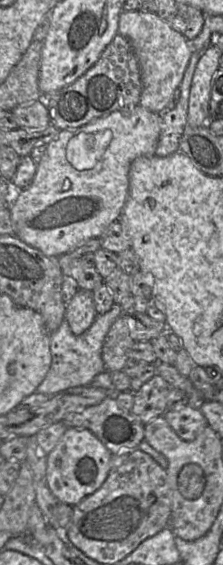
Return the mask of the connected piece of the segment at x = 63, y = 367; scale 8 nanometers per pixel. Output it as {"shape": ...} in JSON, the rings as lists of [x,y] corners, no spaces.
{"shape":[[[114,303],[109,311],[97,314],[92,325],[82,334],[75,335],[66,318],[50,333],[51,366],[35,393],[55,395],[70,388],[90,385],[94,377],[105,370],[102,347],[114,321],[123,314],[120,304]]]}

